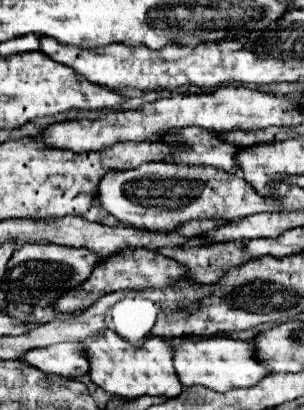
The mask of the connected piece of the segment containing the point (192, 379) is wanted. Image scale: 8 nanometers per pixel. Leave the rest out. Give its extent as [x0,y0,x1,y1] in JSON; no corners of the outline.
[174,337,268,391]

